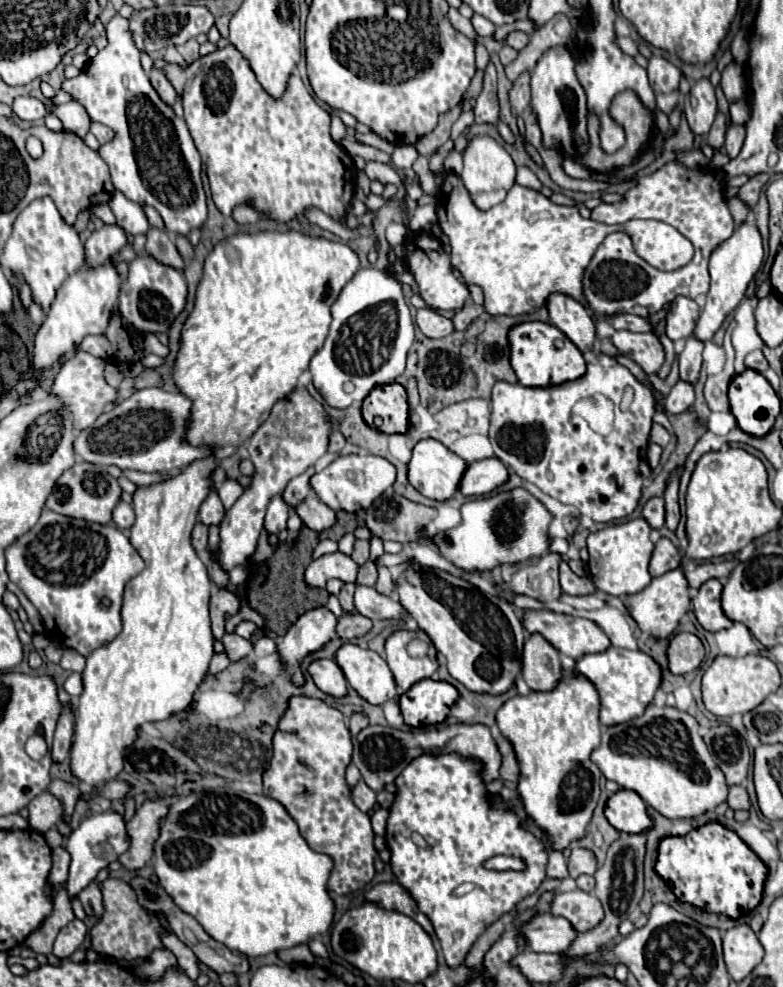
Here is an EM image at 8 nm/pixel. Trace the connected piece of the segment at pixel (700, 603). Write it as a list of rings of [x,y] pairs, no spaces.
[[[708,580],[700,586],[698,594],[692,598],[694,614],[704,630],[716,632],[732,626],[732,620],[726,618],[726,614],[722,612],[720,594],[722,594],[722,584],[718,580]]]

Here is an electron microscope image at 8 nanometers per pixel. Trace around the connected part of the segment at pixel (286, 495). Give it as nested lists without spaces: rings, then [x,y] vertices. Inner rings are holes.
[[[310,468],[310,470],[306,470],[304,474],[292,478],[292,480],[288,482],[286,490],[282,492],[282,500],[284,500],[286,504],[288,504],[288,500],[304,500],[306,494],[310,492],[310,484],[308,484],[308,480],[310,480],[312,474],[314,474],[314,468]]]

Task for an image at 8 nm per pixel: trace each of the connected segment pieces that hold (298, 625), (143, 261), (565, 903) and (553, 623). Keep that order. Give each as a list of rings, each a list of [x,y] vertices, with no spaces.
[[[320,606],[310,612],[304,612],[286,632],[282,644],[278,646],[278,654],[286,662],[296,686],[304,682],[302,672],[298,668],[302,656],[320,650],[334,636],[334,628],[336,616],[326,606]]]
[[[136,256],[130,262],[128,278],[120,288],[120,312],[138,332],[166,332],[170,322],[186,304],[186,280],[182,272],[160,264],[152,256]]]
[[[584,890],[556,892],[552,902],[552,914],[570,920],[576,932],[586,932],[594,928],[604,916],[600,900]]]
[[[532,610],[526,612],[524,628],[530,634],[542,634],[550,644],[554,644],[554,648],[574,660],[584,654],[604,652],[610,648],[610,638],[604,630],[586,618],[574,618],[550,610]]]

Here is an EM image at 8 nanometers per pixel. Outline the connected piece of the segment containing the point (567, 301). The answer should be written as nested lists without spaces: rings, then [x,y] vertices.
[[[554,292],[546,300],[550,322],[562,330],[580,350],[588,348],[596,340],[596,324],[588,310],[574,298]]]

